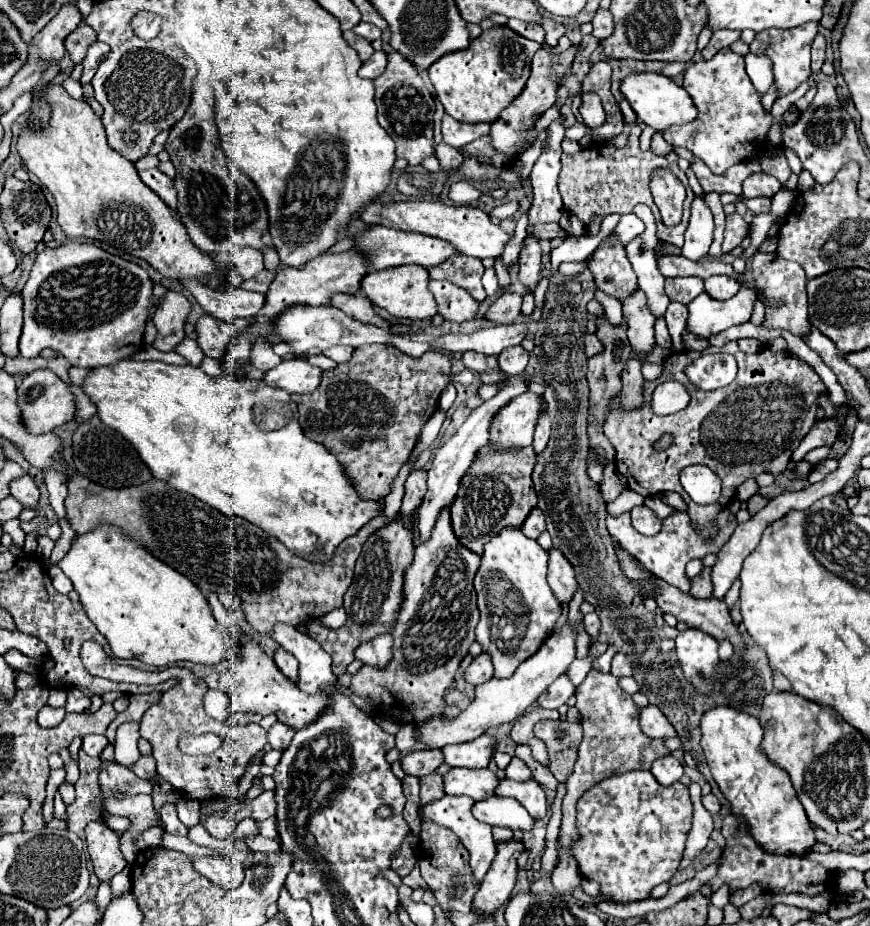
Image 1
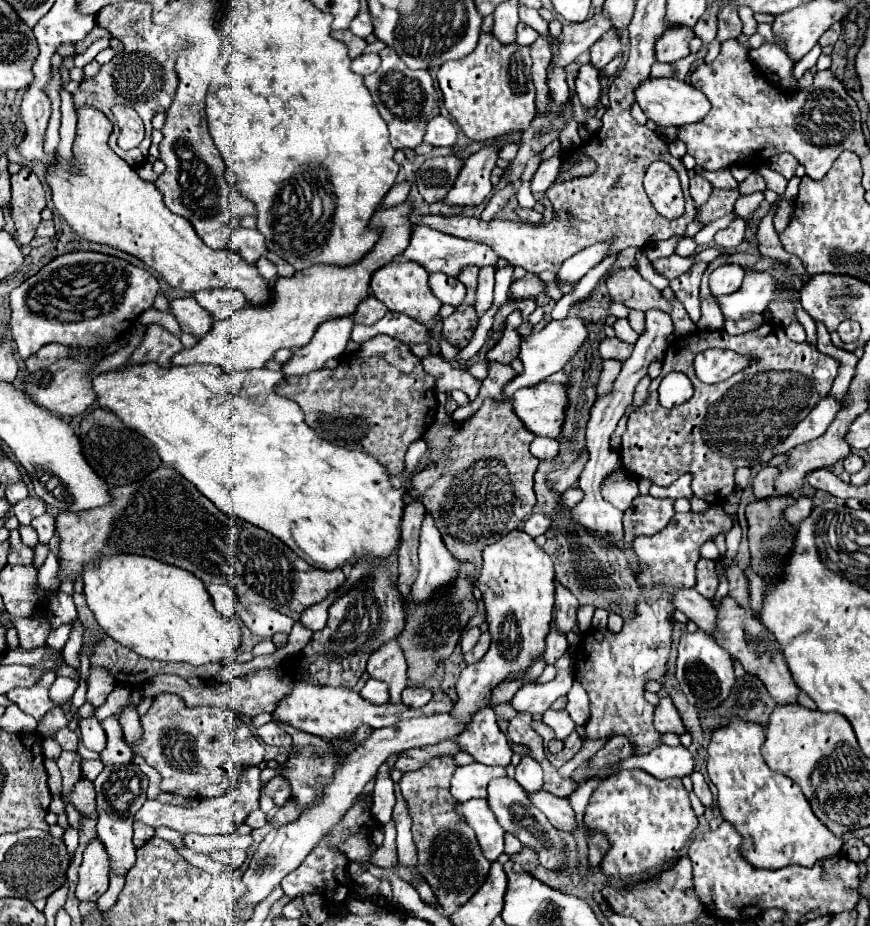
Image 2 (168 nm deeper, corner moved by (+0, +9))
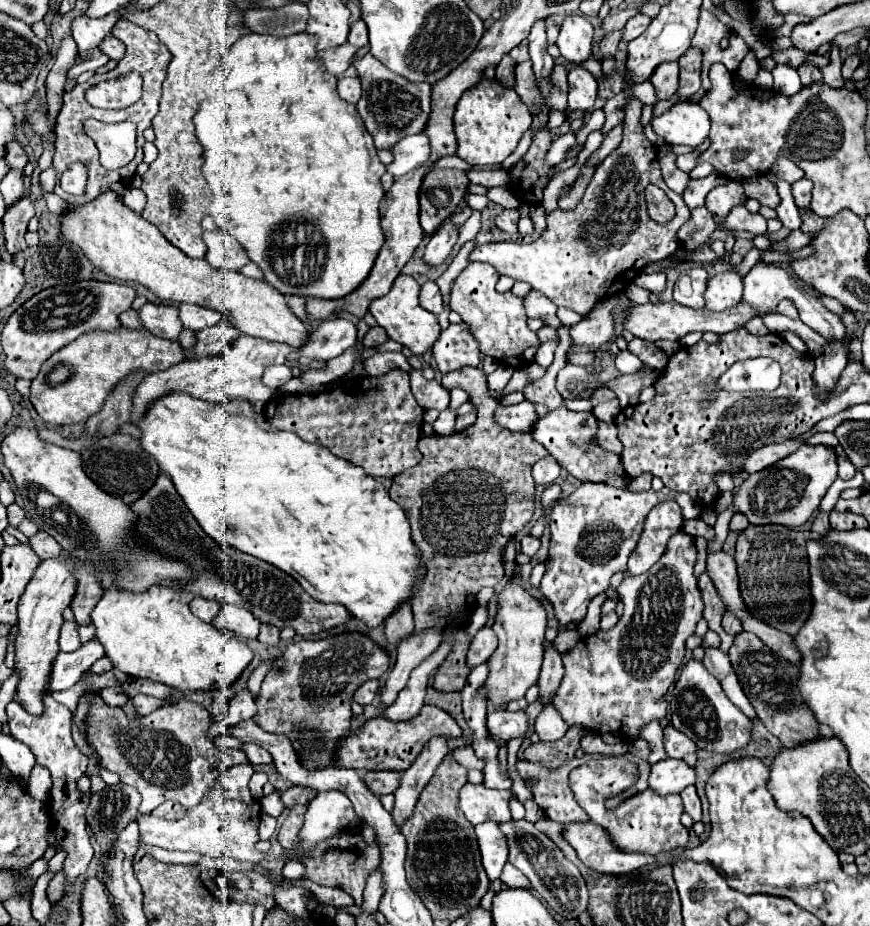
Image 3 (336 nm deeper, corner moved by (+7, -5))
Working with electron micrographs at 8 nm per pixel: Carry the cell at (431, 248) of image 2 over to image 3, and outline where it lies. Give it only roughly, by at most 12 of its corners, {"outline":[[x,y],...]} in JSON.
{"outline":[[471,262],[449,306],[479,350],[523,368],[541,340],[523,298],[499,294],[497,270]]}

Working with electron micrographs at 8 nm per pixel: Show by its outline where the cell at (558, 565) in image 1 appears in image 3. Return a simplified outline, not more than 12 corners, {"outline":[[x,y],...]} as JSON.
{"outline":[[549,646],[539,676],[539,698],[551,704],[563,678],[559,652]]}

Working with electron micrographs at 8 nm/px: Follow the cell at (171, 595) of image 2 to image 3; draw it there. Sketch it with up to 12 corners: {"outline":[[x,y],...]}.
{"outline":[[165,586],[109,588],[91,620],[115,668],[227,692],[247,642]]}

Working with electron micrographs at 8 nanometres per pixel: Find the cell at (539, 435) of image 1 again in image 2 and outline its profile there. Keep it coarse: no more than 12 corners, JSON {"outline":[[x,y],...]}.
{"outline":[[536,436],[530,450],[536,458],[558,454],[556,438]]}

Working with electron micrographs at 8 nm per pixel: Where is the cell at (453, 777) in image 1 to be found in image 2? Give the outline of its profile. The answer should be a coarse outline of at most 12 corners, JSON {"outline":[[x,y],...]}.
{"outline":[[458,766],[450,792],[460,802],[486,798],[488,782],[502,766]]}

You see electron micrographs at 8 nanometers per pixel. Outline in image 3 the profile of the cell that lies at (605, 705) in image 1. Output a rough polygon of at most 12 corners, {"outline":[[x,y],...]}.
{"outline":[[695,540],[623,578],[609,630],[561,654],[567,726],[631,742],[665,716],[703,616]]}

